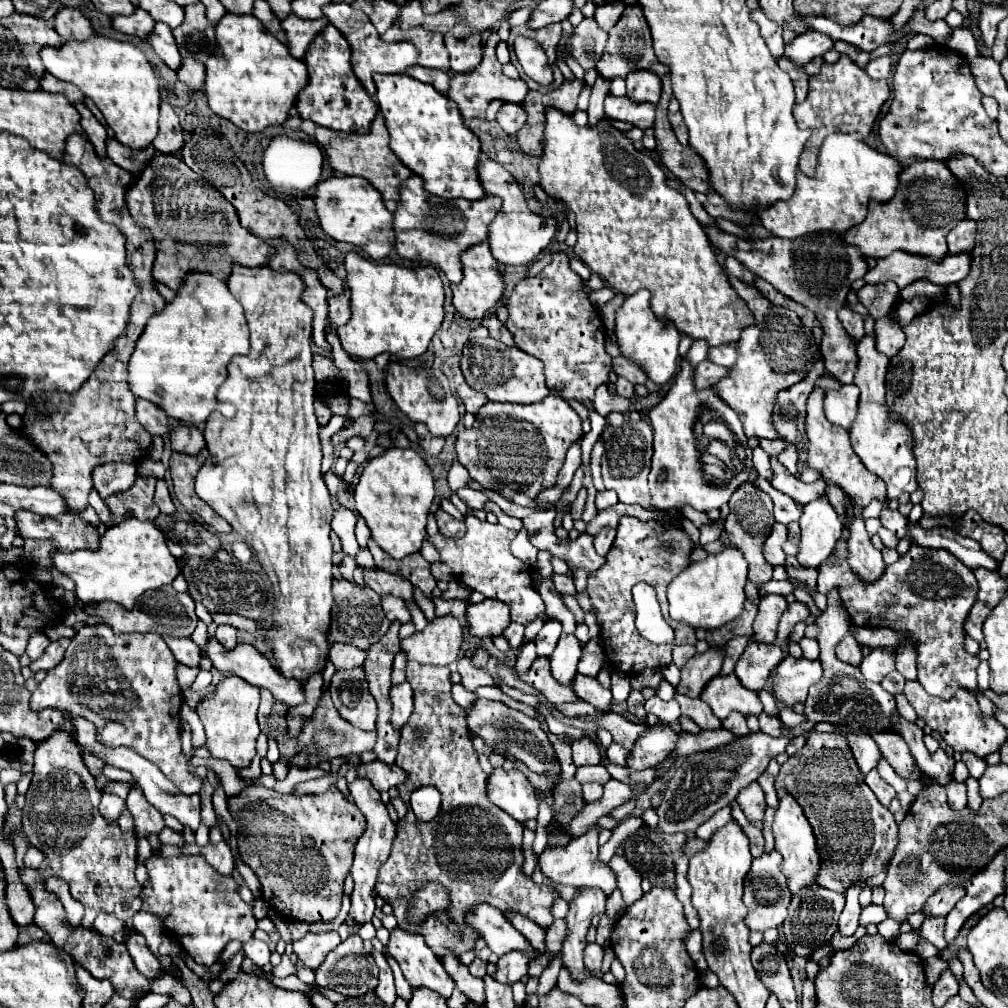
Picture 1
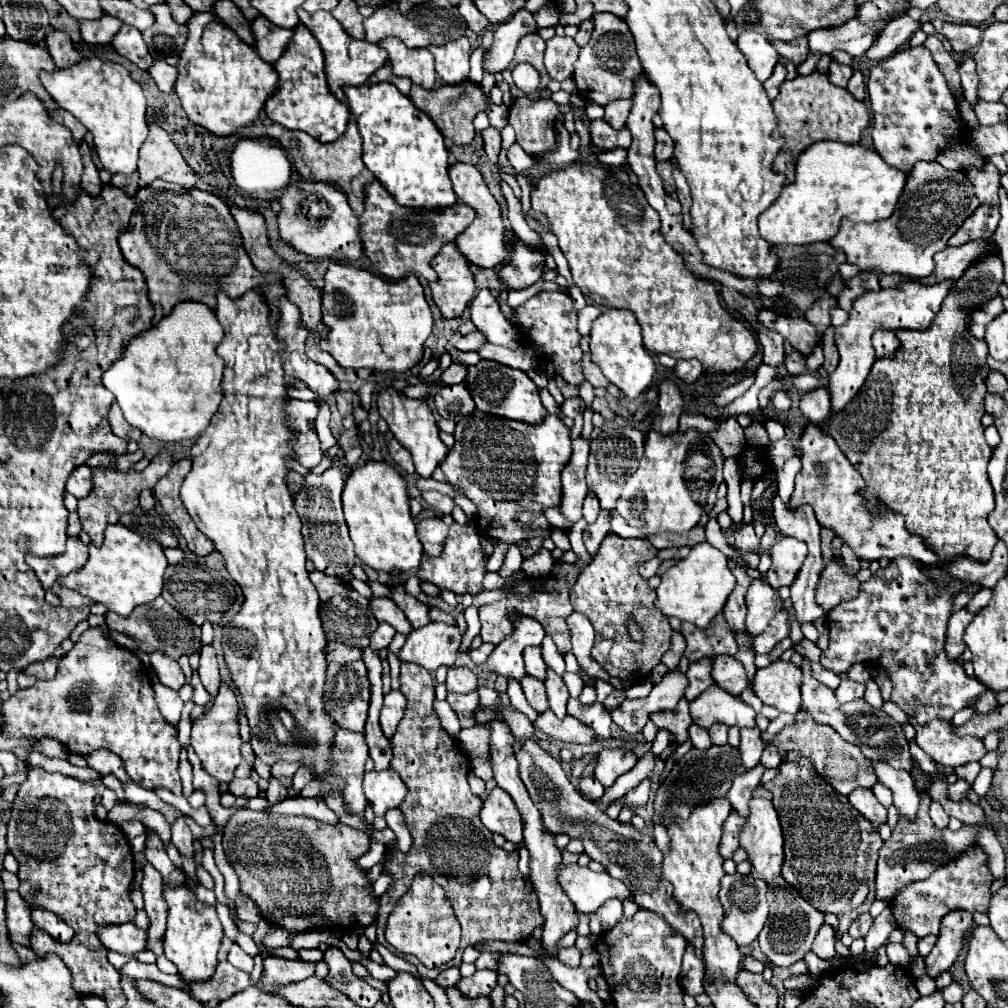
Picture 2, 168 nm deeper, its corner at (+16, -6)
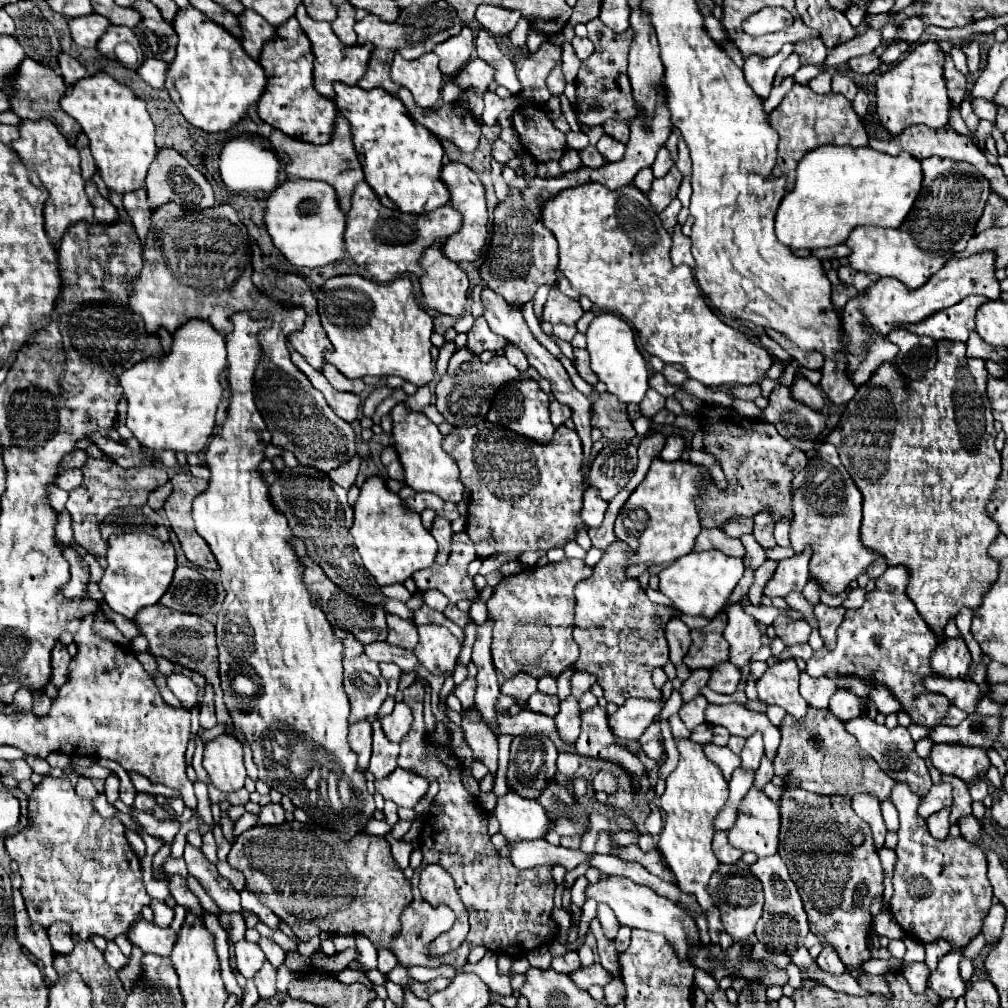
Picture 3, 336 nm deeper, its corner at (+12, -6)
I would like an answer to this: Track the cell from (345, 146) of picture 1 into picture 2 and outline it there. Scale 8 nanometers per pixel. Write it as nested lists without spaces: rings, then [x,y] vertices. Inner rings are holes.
[[[350,118],[344,136],[340,136],[340,140],[334,140],[328,144],[320,144],[316,138],[308,136],[306,132],[300,132],[300,130],[284,130],[282,136],[278,138],[278,144],[280,144],[280,148],[284,148],[290,154],[292,164],[294,164],[296,172],[300,174],[300,178],[322,180],[322,182],[338,186],[348,196],[348,204],[356,212],[356,216],[360,216],[364,212],[364,186],[370,180],[374,180],[374,176],[368,172],[368,168],[362,162],[362,136],[358,132],[356,120]]]

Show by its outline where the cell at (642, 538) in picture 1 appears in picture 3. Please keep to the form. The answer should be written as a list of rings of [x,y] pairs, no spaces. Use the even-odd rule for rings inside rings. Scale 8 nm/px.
[[[616,540],[612,546],[608,546],[608,548],[606,548],[606,552],[604,552],[602,560],[592,568],[592,576],[590,576],[590,578],[586,578],[586,580],[580,580],[580,582],[576,584],[576,592],[574,592],[574,594],[576,594],[574,640],[576,640],[576,642],[578,642],[578,646],[580,646],[580,656],[578,656],[576,664],[574,664],[574,668],[576,668],[576,670],[584,670],[584,672],[594,674],[594,676],[596,676],[596,680],[598,680],[598,684],[604,688],[604,698],[606,698],[608,702],[616,702],[616,704],[624,704],[624,700],[626,700],[626,698],[632,698],[632,696],[634,696],[634,698],[658,698],[658,696],[660,696],[660,690],[658,690],[658,688],[654,688],[654,684],[652,684],[652,670],[654,670],[654,668],[658,668],[658,666],[664,666],[664,664],[668,662],[668,644],[666,644],[666,632],[664,632],[664,626],[666,626],[672,618],[676,618],[676,610],[674,610],[674,608],[650,602],[650,600],[648,600],[648,596],[646,596],[646,592],[642,590],[642,586],[640,586],[638,578],[630,578],[630,576],[626,576],[628,560],[630,560],[630,556],[632,556],[632,554],[634,554],[634,550],[628,550],[628,552],[626,552],[626,544],[624,544],[624,542],[620,542],[620,540]],[[656,620],[660,620],[664,626],[658,626],[658,624],[656,624]]]

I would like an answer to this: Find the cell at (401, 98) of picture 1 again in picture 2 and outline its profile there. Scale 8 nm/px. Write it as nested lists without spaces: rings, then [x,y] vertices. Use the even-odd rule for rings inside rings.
[[[388,82],[344,86],[344,94],[362,134],[362,162],[400,206],[434,210],[456,204],[456,194],[448,178],[448,148],[444,138],[432,120],[416,110],[408,96],[400,94]]]

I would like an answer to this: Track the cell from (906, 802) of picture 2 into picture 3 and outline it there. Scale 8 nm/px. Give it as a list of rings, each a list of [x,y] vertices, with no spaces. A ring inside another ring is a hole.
[[[896,782],[890,798],[900,812],[890,914],[906,934],[924,944],[942,938],[950,942],[952,948],[966,946],[982,930],[992,906],[992,886],[986,878],[984,854],[972,848],[962,836],[946,840],[932,838],[924,818],[918,814],[920,796],[914,794],[908,784]]]

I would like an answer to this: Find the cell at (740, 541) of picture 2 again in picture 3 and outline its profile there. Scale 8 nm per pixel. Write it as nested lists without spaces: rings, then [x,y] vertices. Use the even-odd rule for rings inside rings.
[[[738,516],[736,520],[730,520],[728,524],[722,526],[722,530],[732,538],[740,538],[744,534],[750,534],[752,528],[754,528],[754,520],[752,518],[742,518],[742,516]]]

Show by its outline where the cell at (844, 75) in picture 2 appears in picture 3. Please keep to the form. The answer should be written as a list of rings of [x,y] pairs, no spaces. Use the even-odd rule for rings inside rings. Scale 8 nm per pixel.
[[[834,74],[832,76],[832,92],[840,92],[842,96],[846,96],[848,100],[854,100],[854,96],[856,96],[856,92],[858,92],[858,86],[850,80],[850,78],[846,78],[846,76],[842,76],[842,74]]]

